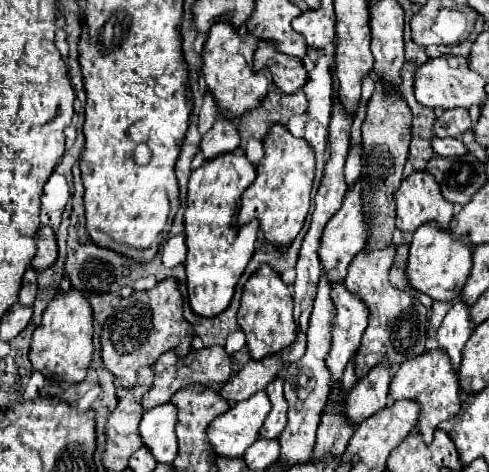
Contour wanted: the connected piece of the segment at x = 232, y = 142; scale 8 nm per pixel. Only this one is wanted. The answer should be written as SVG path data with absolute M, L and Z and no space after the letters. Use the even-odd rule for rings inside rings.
M216 116L214 126L202 136L200 152L204 160L212 160L220 154L238 150L238 144L240 144L240 136L238 136L234 122L224 116Z

